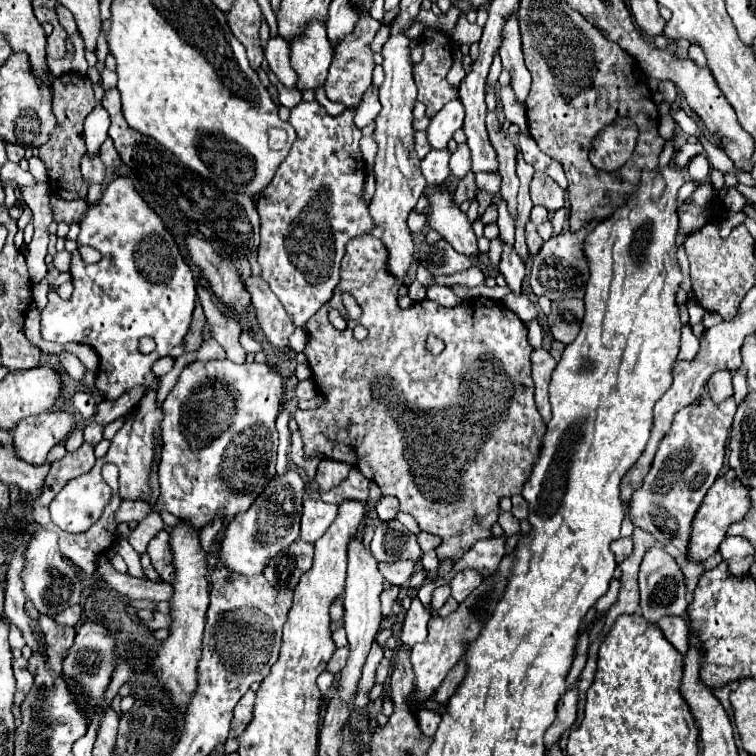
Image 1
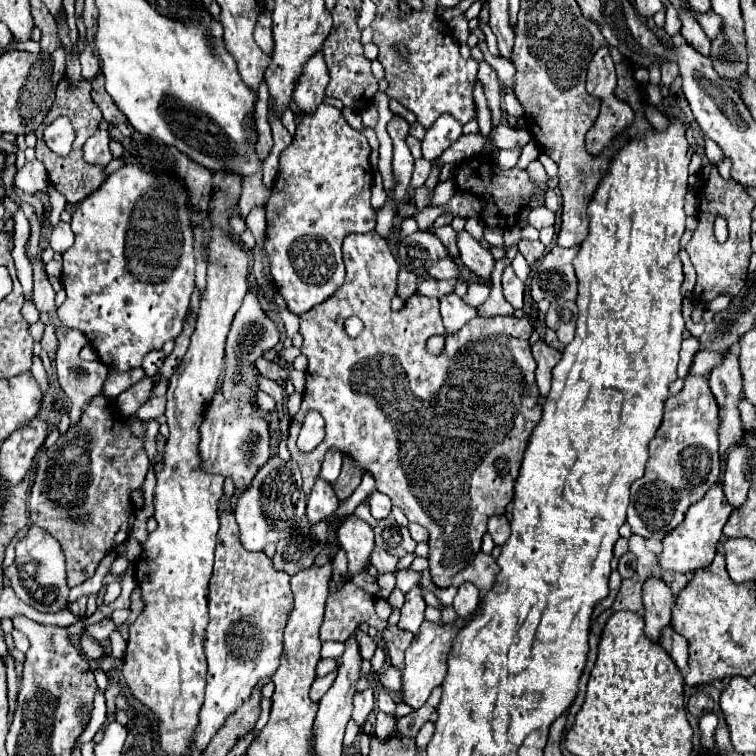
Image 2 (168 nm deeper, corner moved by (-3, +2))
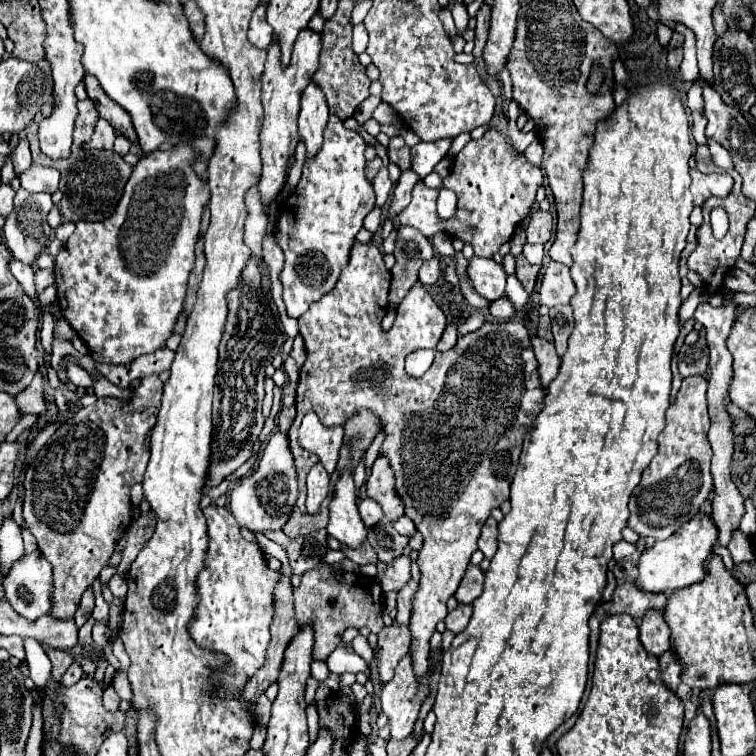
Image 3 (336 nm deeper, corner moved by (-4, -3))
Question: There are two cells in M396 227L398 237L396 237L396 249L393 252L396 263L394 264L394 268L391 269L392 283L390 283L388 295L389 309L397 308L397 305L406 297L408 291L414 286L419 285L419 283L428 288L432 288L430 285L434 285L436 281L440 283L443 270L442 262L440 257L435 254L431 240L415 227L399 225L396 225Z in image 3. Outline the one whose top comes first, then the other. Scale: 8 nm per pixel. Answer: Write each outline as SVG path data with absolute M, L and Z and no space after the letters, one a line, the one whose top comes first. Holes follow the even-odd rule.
M397 227L396 249L393 257L396 263L391 269L392 280L389 287L388 308L397 308L397 305L406 297L408 291L419 285L418 271L423 261L433 259L435 249L420 230L415 227Z
M438 255L429 261L423 261L418 271L419 282L425 287L432 288L430 285L434 285L436 281L440 283L442 270L442 262Z

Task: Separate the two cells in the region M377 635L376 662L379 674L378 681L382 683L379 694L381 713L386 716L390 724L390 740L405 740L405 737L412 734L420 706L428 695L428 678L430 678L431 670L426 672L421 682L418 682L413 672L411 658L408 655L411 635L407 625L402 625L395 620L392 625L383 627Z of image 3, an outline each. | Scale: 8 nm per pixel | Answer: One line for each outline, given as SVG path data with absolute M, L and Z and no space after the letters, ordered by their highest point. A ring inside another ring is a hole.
M396 620L392 625L383 627L377 635L378 681L384 684L390 681L399 661L408 654L411 635L409 627L398 623Z
M407 654L399 661L390 681L382 684L379 705L390 724L390 740L405 740L412 734L420 706L429 692L430 674L431 670L418 682Z

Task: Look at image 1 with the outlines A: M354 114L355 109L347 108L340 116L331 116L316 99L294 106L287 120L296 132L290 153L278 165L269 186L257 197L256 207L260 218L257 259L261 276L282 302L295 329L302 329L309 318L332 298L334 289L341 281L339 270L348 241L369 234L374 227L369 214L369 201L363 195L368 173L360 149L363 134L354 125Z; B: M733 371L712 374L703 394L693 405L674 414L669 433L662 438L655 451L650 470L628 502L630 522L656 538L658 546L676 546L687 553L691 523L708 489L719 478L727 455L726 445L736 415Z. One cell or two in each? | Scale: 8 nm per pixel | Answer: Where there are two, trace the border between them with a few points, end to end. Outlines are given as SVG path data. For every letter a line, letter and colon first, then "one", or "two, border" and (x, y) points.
A: one
B: two, border (706, 394), (716, 402), (732, 397)

